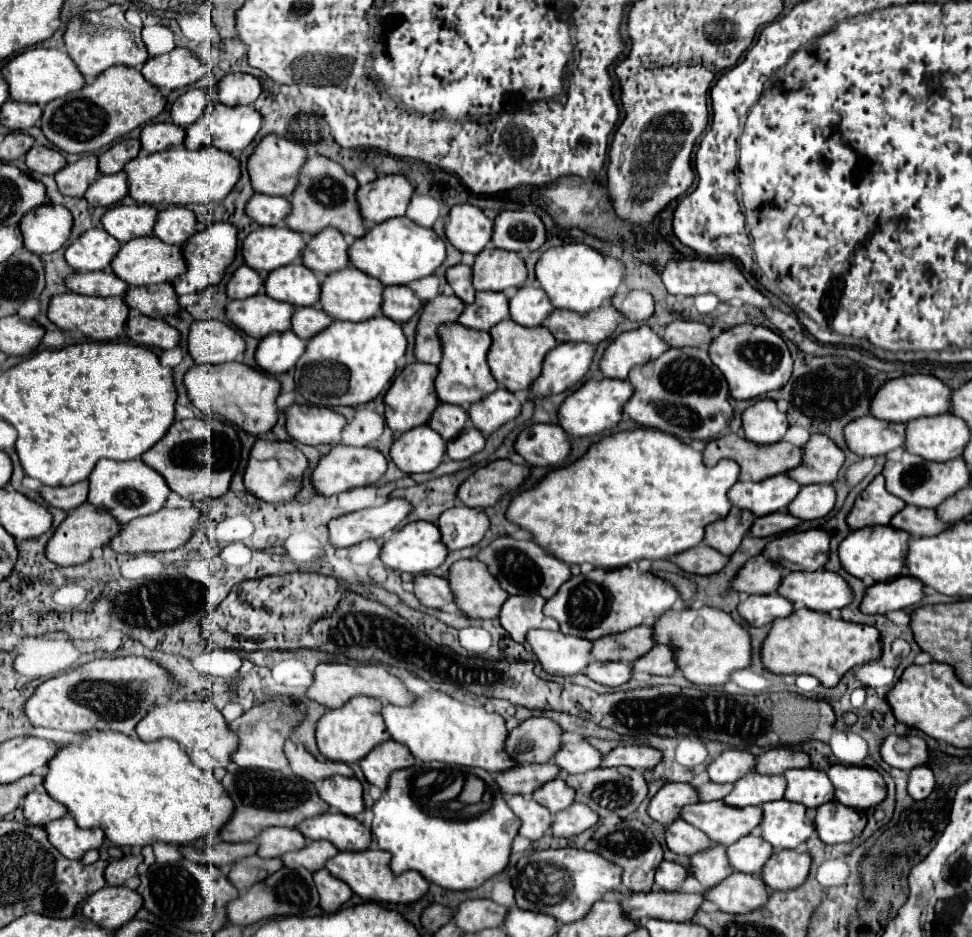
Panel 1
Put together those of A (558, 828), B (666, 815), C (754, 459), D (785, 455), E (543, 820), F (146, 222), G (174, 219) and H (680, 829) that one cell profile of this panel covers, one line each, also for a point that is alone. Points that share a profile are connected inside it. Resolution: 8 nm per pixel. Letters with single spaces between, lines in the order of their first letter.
A
B
C D
E
F
G
H

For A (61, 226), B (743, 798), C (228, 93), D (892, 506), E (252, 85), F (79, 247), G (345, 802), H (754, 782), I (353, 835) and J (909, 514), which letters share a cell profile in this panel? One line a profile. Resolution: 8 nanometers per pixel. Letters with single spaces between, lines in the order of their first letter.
A
B H
C E
D
F
G
I
J

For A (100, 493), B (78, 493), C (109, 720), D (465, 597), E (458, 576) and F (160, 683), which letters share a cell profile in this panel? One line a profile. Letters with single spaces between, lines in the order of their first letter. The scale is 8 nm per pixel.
A
B
C F
D E

